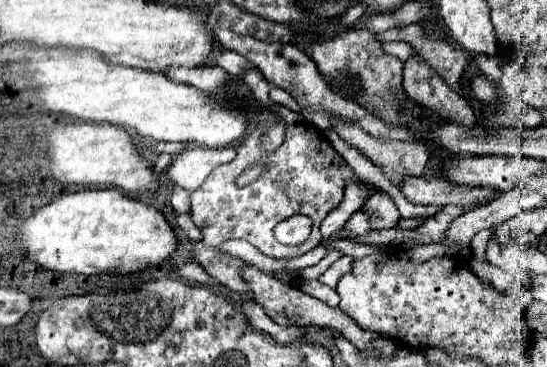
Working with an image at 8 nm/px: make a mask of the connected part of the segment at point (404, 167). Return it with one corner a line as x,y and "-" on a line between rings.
337,120
335,126
337,134
347,140
351,146
359,148
375,166
379,166
383,170
383,174
397,186
397,178
409,178
409,176
421,176
425,170
429,160
429,150
427,144
423,140
417,142
389,142
389,140
377,140
373,136
369,136
367,132
363,132
357,124
347,124

